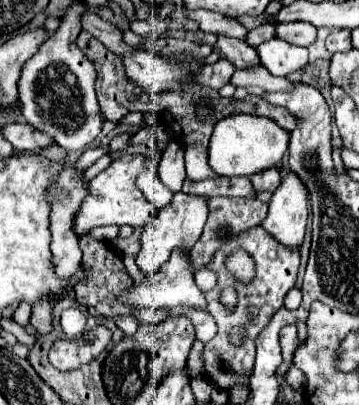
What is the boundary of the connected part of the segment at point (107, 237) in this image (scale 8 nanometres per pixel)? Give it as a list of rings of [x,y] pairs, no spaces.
[[[101,226],[101,228],[95,228],[95,230],[91,230],[89,232],[93,238],[97,238],[97,240],[105,240],[105,242],[113,242],[117,236],[119,236],[119,228],[115,228],[115,226]]]

